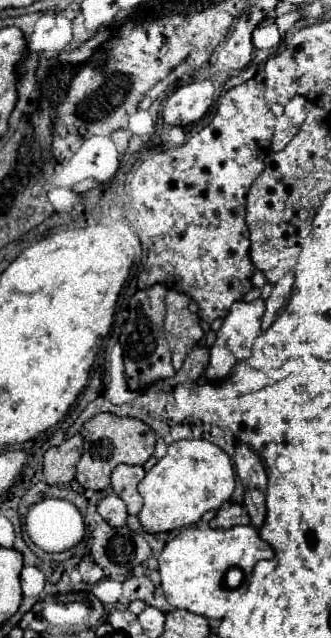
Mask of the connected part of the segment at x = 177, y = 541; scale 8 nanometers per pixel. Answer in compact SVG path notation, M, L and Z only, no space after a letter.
M188 526L178 531L159 552L159 586L173 608L183 608L203 618L221 620L231 606L229 594L233 592L233 588L227 588L225 582L227 570L237 566L245 574L251 574L255 562L261 558L271 558L273 550L259 538L259 532L253 526L235 526L227 530Z

